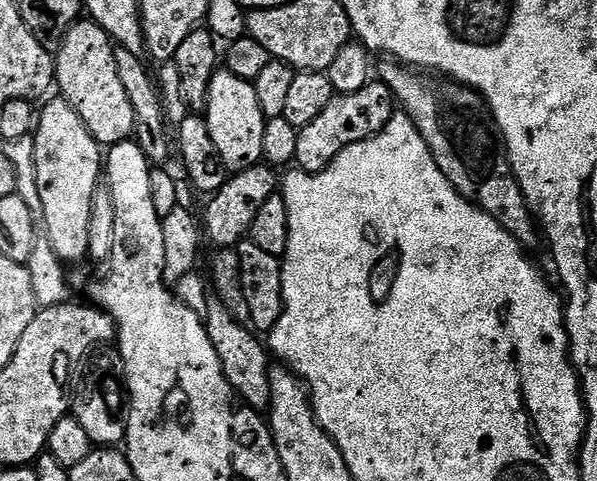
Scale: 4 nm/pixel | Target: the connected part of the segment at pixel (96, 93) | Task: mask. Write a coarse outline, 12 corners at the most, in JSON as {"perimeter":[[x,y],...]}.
{"perimeter":[[99,23],[72,25],[55,87],[101,146],[133,135],[117,49]]}

